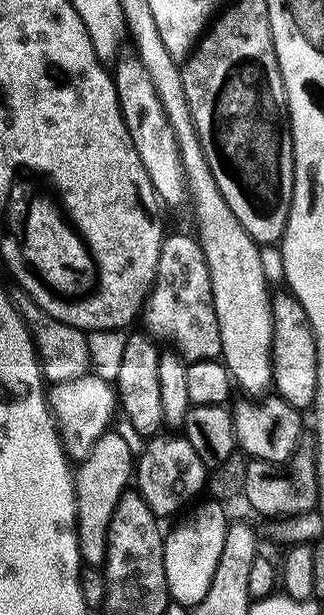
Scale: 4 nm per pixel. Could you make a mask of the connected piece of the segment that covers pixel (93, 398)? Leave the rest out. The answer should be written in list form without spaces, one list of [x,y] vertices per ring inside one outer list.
[[[82,374],[76,382],[67,384],[56,384],[49,389],[50,410],[54,413],[55,420],[58,421],[59,436],[65,446],[67,455],[87,456],[96,450],[96,444],[100,442],[105,432],[111,431],[114,415],[119,415],[120,399],[113,383],[98,379],[93,374]]]

